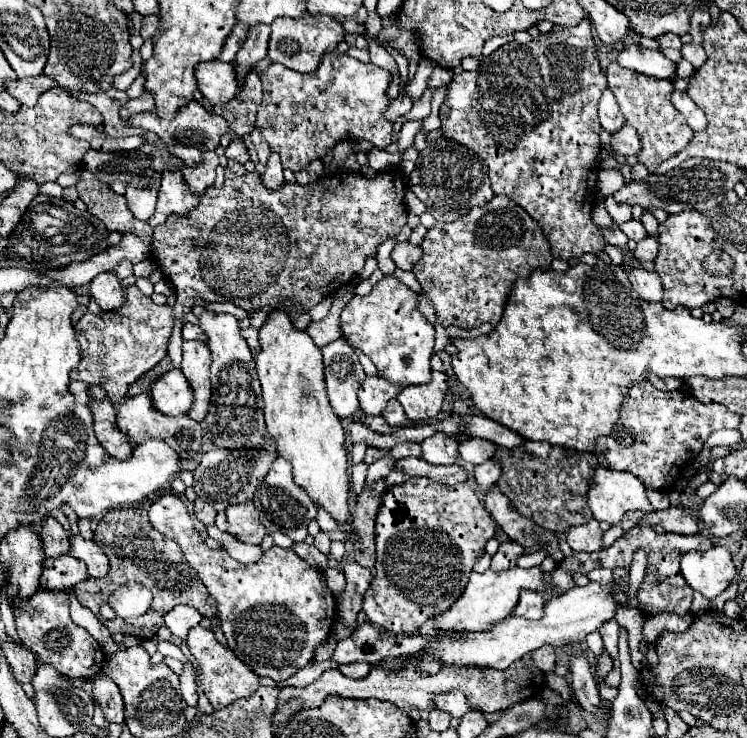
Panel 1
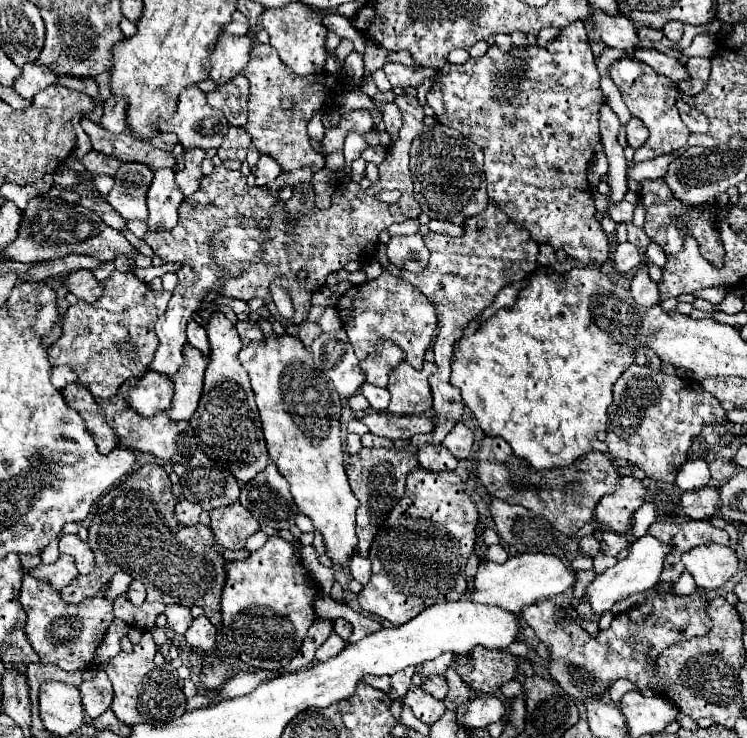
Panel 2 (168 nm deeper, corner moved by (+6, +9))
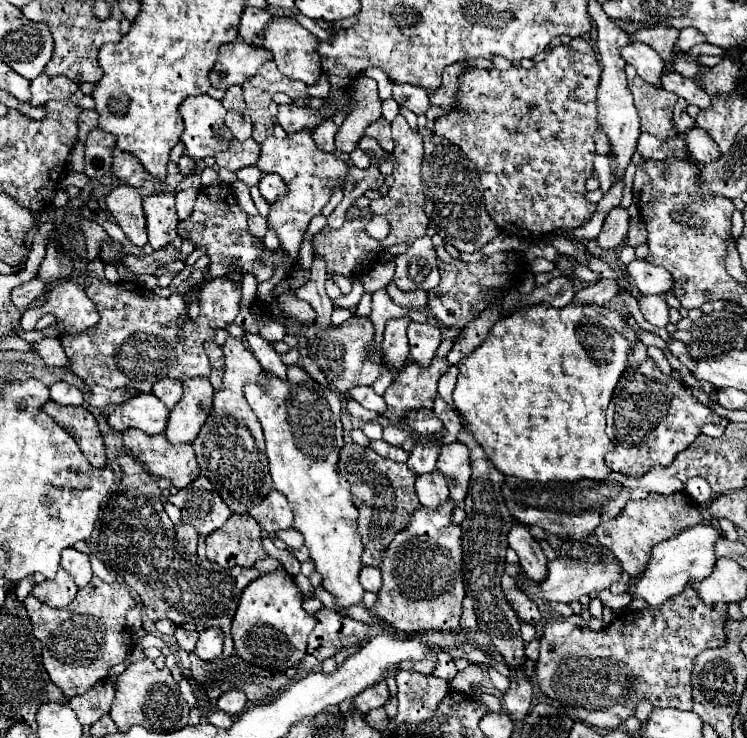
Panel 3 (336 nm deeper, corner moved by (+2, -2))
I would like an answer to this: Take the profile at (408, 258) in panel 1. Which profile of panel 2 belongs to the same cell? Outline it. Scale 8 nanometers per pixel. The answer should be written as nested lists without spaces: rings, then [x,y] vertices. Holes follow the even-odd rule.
[[[420,233],[406,237],[392,237],[388,243],[388,259],[398,269],[410,273],[422,273],[428,265],[430,251],[426,249]]]

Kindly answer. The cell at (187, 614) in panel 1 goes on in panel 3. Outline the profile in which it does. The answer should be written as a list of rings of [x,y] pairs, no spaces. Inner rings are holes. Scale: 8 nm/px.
[[[176,626],[174,636],[176,636],[178,644],[180,644],[186,652],[192,652],[192,650],[194,650],[194,644],[196,644],[196,640],[198,640],[198,632],[190,632],[190,630],[186,630],[184,626]]]

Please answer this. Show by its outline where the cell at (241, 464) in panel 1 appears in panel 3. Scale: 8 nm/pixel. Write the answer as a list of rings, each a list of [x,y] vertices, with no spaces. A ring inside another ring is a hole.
[[[198,476],[190,486],[170,494],[168,502],[182,510],[182,522],[192,524],[200,536],[208,536],[222,528],[232,514],[220,492],[216,492],[206,476]]]

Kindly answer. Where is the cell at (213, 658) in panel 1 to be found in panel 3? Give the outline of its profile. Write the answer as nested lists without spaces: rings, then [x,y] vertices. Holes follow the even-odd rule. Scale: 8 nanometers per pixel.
[[[206,628],[200,632],[194,654],[200,660],[216,660],[222,654],[222,642],[224,642],[224,638],[218,628]]]

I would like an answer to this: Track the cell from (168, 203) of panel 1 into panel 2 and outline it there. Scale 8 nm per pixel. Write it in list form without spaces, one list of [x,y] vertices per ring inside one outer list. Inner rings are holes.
[[[158,169],[150,183],[146,203],[148,203],[148,229],[172,229],[178,223],[178,207],[184,195],[180,193],[174,171],[172,169]]]

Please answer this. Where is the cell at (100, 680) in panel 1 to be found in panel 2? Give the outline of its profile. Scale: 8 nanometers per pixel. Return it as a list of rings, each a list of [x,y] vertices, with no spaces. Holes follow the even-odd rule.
[[[100,669],[94,679],[84,681],[80,685],[80,695],[82,695],[82,705],[84,711],[94,719],[100,717],[112,703],[112,685],[108,681],[108,675]]]

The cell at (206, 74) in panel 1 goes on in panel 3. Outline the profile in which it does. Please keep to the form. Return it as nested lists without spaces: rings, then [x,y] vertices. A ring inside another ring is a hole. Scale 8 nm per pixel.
[[[234,40],[220,48],[220,56],[216,60],[214,70],[210,72],[210,82],[214,88],[228,90],[234,84],[244,84],[252,76],[256,76],[258,68],[270,60],[272,54],[256,44],[242,44],[242,40]]]

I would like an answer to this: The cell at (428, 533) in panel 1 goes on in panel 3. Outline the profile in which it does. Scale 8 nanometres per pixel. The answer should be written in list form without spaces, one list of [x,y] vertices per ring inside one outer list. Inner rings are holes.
[[[446,500],[434,510],[416,510],[408,526],[396,532],[384,550],[380,564],[382,588],[372,606],[372,614],[392,626],[398,634],[428,628],[458,628],[464,600],[462,574],[462,530],[452,522],[454,502]]]

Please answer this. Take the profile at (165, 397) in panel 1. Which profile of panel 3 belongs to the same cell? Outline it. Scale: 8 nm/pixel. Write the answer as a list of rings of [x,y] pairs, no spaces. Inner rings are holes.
[[[138,394],[132,400],[120,404],[114,408],[114,412],[108,416],[108,424],[114,430],[128,430],[138,428],[146,434],[162,434],[168,422],[170,410],[166,404],[150,394]]]

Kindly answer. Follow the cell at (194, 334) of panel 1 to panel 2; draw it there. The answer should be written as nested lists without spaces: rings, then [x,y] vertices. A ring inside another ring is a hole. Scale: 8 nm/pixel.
[[[194,319],[188,323],[188,343],[194,345],[198,351],[202,351],[206,357],[210,353],[210,343],[208,343],[208,335],[206,329],[202,325],[198,325]]]

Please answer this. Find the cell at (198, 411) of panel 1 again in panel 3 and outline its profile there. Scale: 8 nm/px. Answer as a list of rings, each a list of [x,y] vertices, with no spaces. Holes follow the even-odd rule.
[[[196,376],[184,380],[184,396],[172,408],[164,432],[172,444],[194,440],[204,420],[208,418],[208,412],[212,408],[212,396],[214,396],[214,388],[208,378]]]

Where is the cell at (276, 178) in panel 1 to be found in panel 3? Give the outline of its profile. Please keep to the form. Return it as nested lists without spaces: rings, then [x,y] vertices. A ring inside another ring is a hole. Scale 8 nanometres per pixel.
[[[264,174],[262,180],[260,180],[260,184],[258,184],[258,188],[260,188],[260,194],[262,194],[270,204],[272,204],[272,200],[276,200],[280,194],[286,192],[284,182],[280,180],[280,176],[272,176],[272,174]]]

